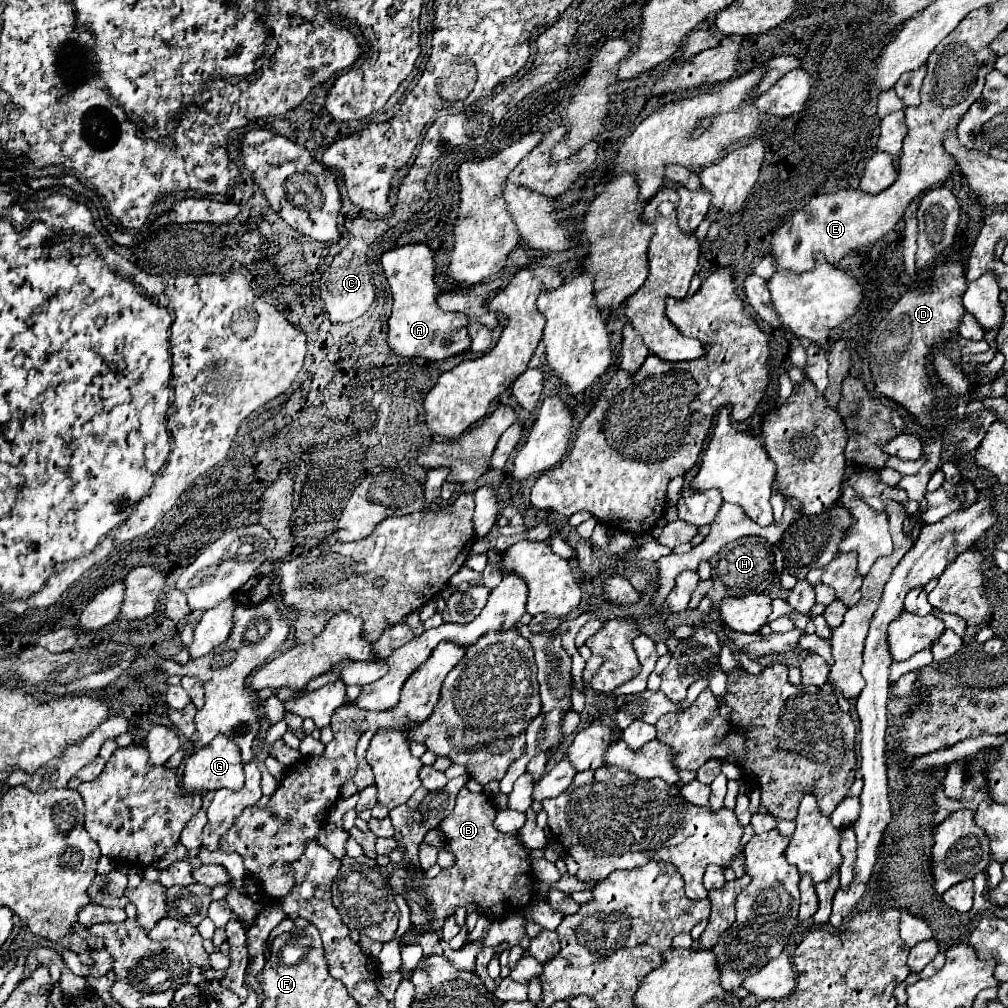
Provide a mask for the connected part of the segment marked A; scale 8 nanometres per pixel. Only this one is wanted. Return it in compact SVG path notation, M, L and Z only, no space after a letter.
M403 245L389 249L381 255L381 265L393 293L393 309L389 317L387 345L401 357L423 357L429 361L441 361L457 355L469 347L467 317L461 313L447 313L439 309L435 297L439 289L433 281L433 253L427 245Z

